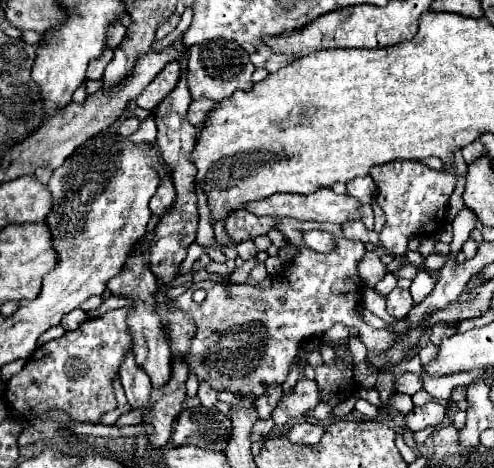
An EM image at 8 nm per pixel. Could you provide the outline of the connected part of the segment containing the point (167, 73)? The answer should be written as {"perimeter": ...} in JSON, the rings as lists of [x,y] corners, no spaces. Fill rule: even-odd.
{"perimeter":[[[179,62],[167,64],[167,66],[155,76],[155,80],[135,98],[137,106],[151,112],[151,110],[175,88],[175,84],[177,84],[177,80],[179,80],[179,74],[181,74]]]}

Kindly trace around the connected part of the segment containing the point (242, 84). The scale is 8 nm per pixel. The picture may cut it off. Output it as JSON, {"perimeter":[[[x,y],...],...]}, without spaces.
{"perimeter":[[[205,40],[203,44],[195,44],[187,50],[187,82],[193,100],[197,98],[211,98],[211,100],[223,100],[233,96],[235,90],[251,90],[253,80],[251,74],[255,72],[255,66],[251,64],[247,52],[239,48],[235,42],[229,40]]]}

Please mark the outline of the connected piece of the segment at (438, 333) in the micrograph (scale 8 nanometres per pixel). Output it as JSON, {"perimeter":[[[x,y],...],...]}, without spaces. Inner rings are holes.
{"perimeter":[[[439,324],[439,326],[433,326],[431,328],[433,332],[431,332],[431,340],[435,342],[435,344],[439,344],[439,340],[443,338],[443,336],[453,336],[453,334],[457,334],[457,324]]]}

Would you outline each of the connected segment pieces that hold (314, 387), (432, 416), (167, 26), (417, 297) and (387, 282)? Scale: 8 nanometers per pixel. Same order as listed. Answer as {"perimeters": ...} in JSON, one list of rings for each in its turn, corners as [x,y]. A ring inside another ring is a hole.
{"perimeters":[[[[301,378],[295,388],[287,394],[283,394],[279,406],[273,410],[273,422],[275,428],[281,428],[287,424],[287,418],[297,418],[305,416],[309,410],[313,410],[321,400],[319,400],[319,384],[315,380]]],[[[431,400],[425,406],[413,408],[405,416],[405,422],[407,422],[407,428],[411,428],[411,430],[417,432],[417,430],[423,430],[427,426],[439,426],[443,422],[445,414],[447,414],[447,406]]],[[[179,14],[169,16],[169,20],[167,20],[167,22],[163,22],[163,24],[157,28],[157,40],[165,38],[169,32],[173,32],[173,30],[177,28],[177,24],[179,24]]],[[[419,270],[415,280],[411,282],[411,288],[409,288],[411,296],[413,296],[413,302],[419,304],[433,290],[433,286],[435,286],[435,280],[425,270]]],[[[387,272],[385,276],[383,276],[383,280],[379,280],[379,284],[375,286],[375,290],[381,294],[381,296],[387,296],[393,288],[397,286],[397,280],[395,280],[395,274],[391,274],[391,272]]]]}

